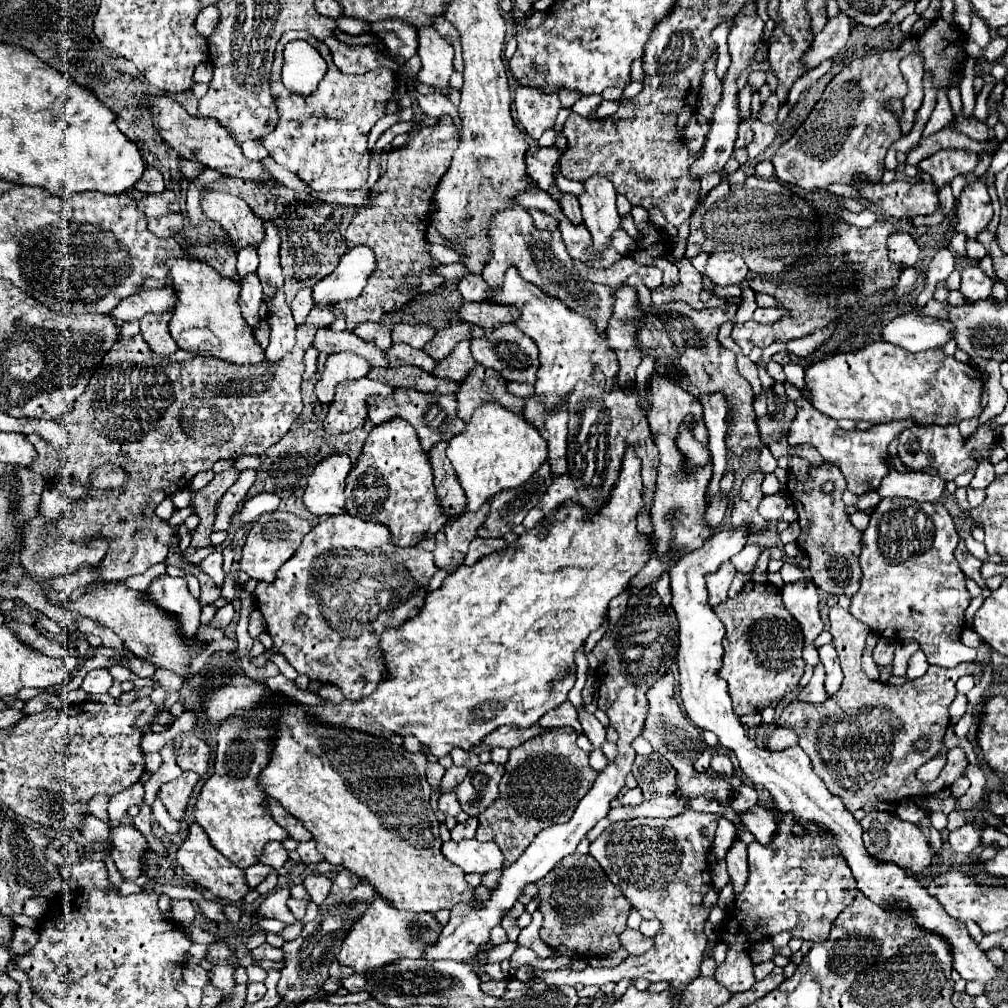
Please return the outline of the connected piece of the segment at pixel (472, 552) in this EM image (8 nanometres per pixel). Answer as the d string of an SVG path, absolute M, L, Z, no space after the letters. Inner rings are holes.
M475 538L471 544L469 544L469 552L467 552L467 558L465 558L465 564L473 566L479 558L483 556L491 556L491 554L497 554L497 552L503 552L507 546L505 546L505 540L503 538L495 538L495 540L485 540L485 538Z

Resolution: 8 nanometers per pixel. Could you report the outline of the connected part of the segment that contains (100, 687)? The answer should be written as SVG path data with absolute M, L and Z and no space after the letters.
M91 670L85 676L81 690L85 690L87 694L107 694L111 684L113 684L113 678L107 670Z

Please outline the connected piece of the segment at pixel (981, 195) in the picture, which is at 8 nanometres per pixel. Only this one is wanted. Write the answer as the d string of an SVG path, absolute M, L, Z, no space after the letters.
M973 180L971 184L967 184L967 188L963 188L959 196L955 232L961 232L969 240L975 240L977 234L987 228L991 218L993 218L993 206L987 186L981 180Z

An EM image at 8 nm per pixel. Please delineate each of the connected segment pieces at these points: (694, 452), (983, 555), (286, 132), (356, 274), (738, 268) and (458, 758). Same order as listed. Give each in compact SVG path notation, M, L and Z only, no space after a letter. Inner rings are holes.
M681 426L681 434L677 438L677 446L679 450L685 454L685 462L687 462L687 470L697 470L701 466L705 466L711 460L709 450L697 442L691 434L691 430L685 430L685 426Z
M972 537L966 539L965 543L969 553L975 556L976 558L980 559L981 561L1001 563L1002 557L998 554L992 556L988 555L985 551L983 543L977 544L977 541L974 540Z
M285 32L277 44L275 62L271 70L271 86L277 86L277 100L285 98L285 106L277 106L279 124L263 140L263 146L267 150L277 150L275 162L287 166L313 190L323 190L323 192L335 190L335 188L359 190L367 182L367 166L369 166L367 136L369 136L369 130L375 126L375 122L385 116L387 102L395 92L393 80L395 80L395 74L387 68L373 70L369 74L342 74L334 65L329 48L321 40L315 40L307 32ZM293 38L305 38L321 52L321 56L327 62L325 78L321 80L319 88L311 96L299 96L289 92L289 98L285 98L285 86L281 82L283 48Z
M355 246L347 250L335 272L313 286L313 304L323 308L327 304L357 298L373 270L375 256L369 246Z
M717 252L711 254L707 260L707 268L703 272L715 286L731 286L741 284L749 274L747 264L735 252Z
M454 748L450 752L453 763L457 766L465 766L470 771L480 764L479 757L470 751L465 751L461 748Z

